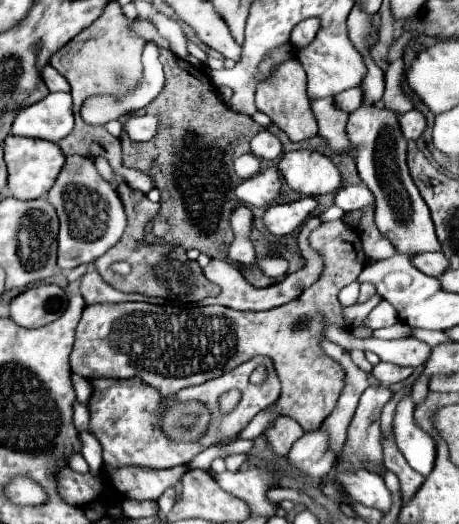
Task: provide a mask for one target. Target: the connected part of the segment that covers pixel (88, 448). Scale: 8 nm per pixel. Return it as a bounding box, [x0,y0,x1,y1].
[81,433,103,475]

